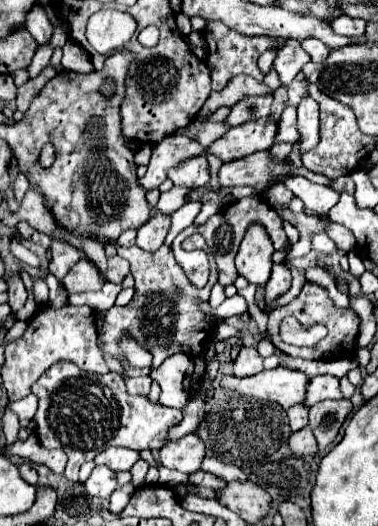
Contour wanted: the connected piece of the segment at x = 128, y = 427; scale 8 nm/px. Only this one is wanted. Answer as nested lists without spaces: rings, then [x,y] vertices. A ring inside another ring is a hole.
[[[72,362],[54,364],[32,386],[32,392],[38,396],[38,410],[34,414],[36,438],[44,448],[62,448],[68,454],[68,464],[64,476],[72,482],[78,482],[80,466],[88,460],[94,460],[108,446],[126,446],[132,450],[160,450],[168,442],[168,430],[182,422],[182,412],[176,408],[166,408],[162,404],[152,404],[146,396],[132,396],[124,388],[124,380],[118,374],[100,376],[98,384],[102,390],[96,390],[96,380],[84,380],[84,370]]]

